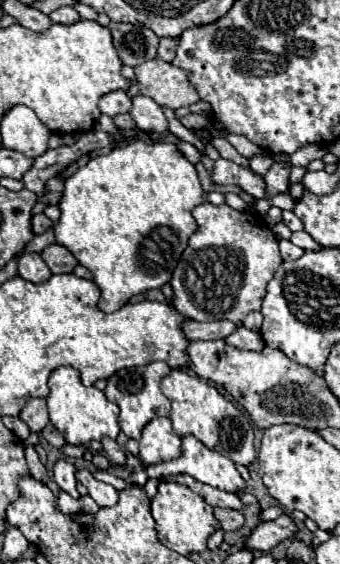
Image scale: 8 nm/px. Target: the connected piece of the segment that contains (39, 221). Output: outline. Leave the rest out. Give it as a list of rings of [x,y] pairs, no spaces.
[[[36,214],[36,216],[32,216],[32,232],[34,232],[36,236],[42,234],[42,232],[46,232],[50,226],[52,226],[52,222],[50,222],[44,214]]]

